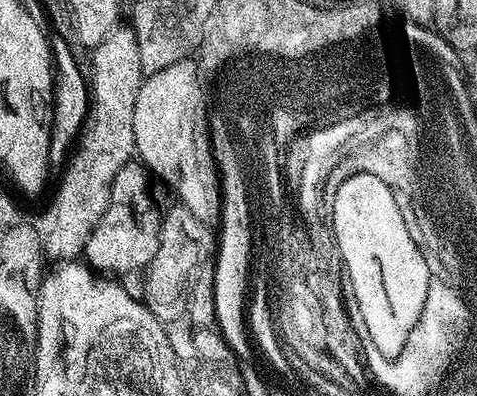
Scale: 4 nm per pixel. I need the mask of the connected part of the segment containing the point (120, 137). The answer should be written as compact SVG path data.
M129 26L110 32L91 55L90 103L72 154L63 168L61 182L49 208L32 219L44 255L59 262L78 259L88 236L104 216L111 184L121 166L130 163L135 151L133 115L137 94L144 82L136 34Z

